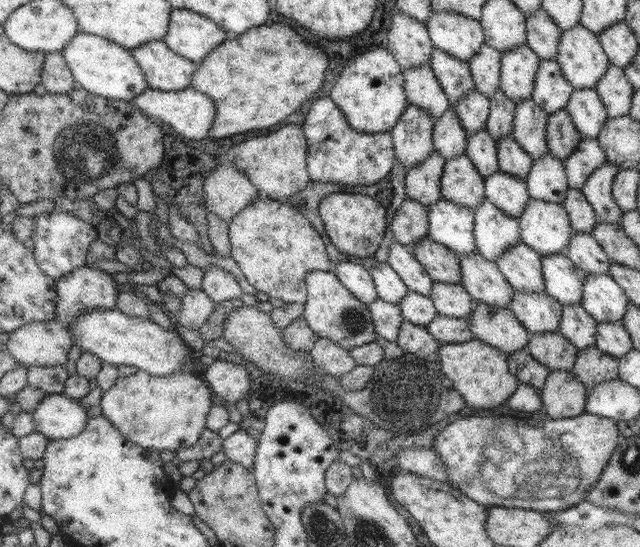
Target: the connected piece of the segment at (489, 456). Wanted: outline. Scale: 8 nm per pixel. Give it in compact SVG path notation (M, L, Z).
M583 412L575 417L567 417L561 419L553 419L549 417L549 420L543 421L538 419L537 421L531 419L531 423L525 423L527 419L517 419L509 415L500 416L491 415L491 417L479 417L479 415L469 415L469 417L461 417L459 421L455 423L449 423L447 427L443 427L437 437L435 437L435 442L432 448L437 451L437 455L441 457L441 461L445 463L447 467L447 477L454 488L460 489L463 495L474 499L480 504L486 505L488 507L515 507L523 508L535 511L563 511L564 509L573 507L581 503L585 499L585 494L587 491L591 490L595 483L599 481L599 476L601 472L605 470L611 454L617 448L617 442L619 442L619 431L617 427L617 422L615 420L599 417L599 415L593 415L587 412Z

